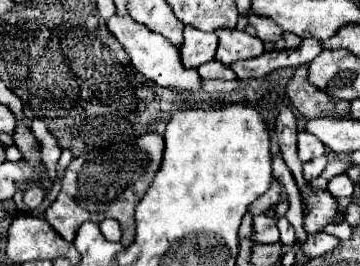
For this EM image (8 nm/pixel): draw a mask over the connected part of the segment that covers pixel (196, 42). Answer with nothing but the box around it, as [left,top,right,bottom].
[180,27,216,69]

